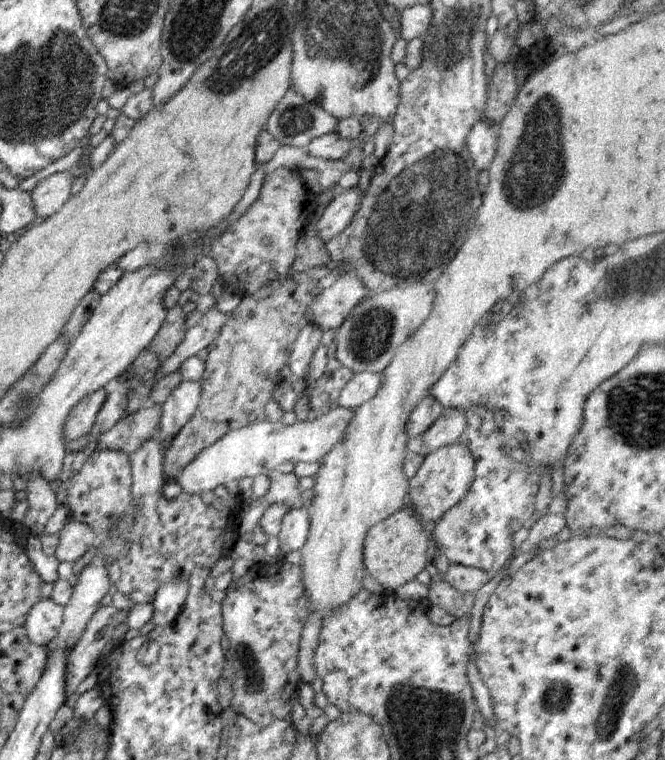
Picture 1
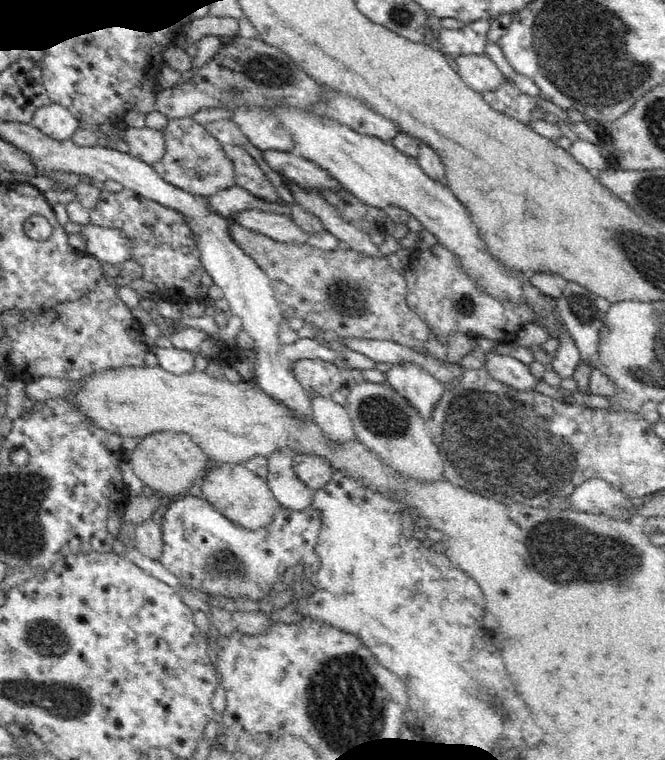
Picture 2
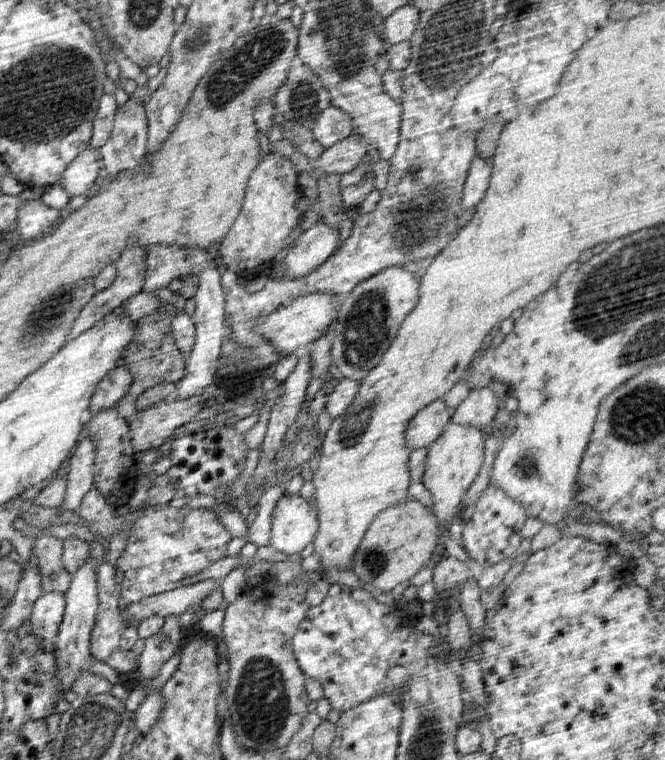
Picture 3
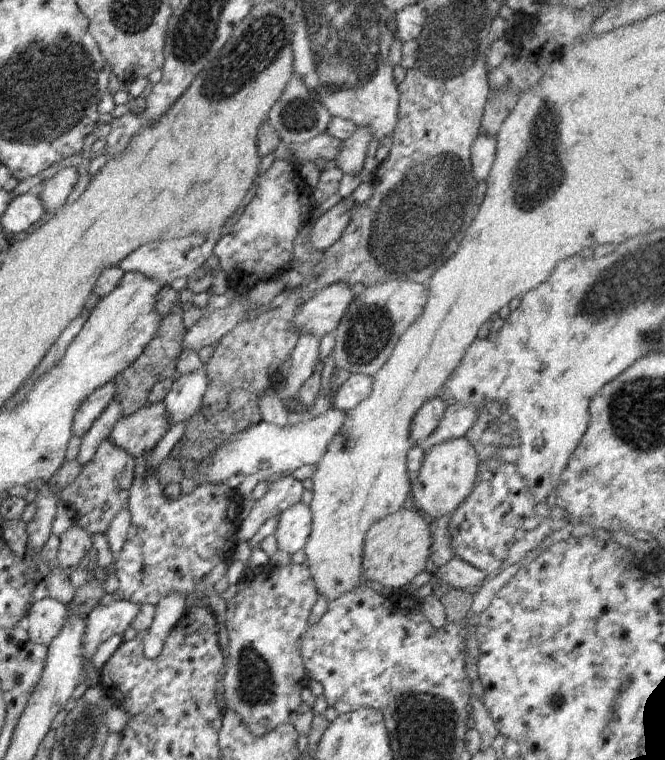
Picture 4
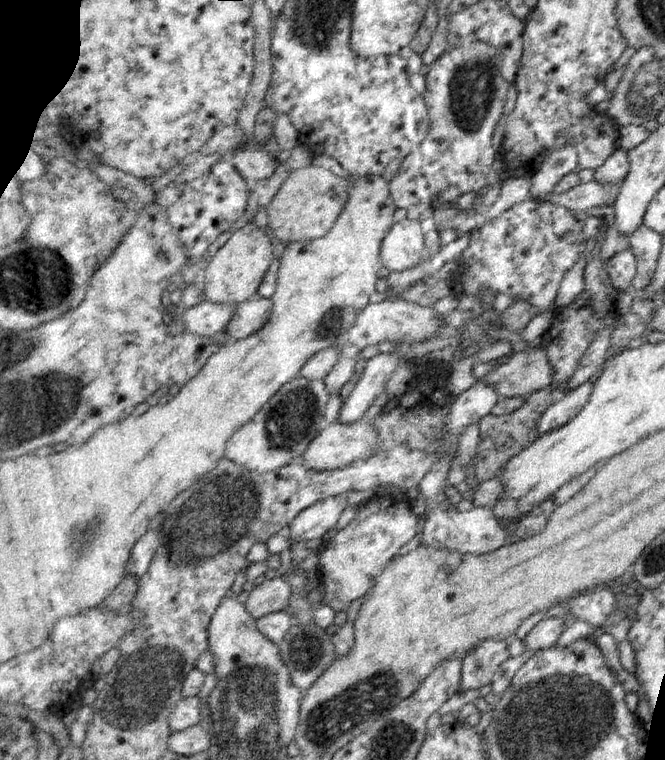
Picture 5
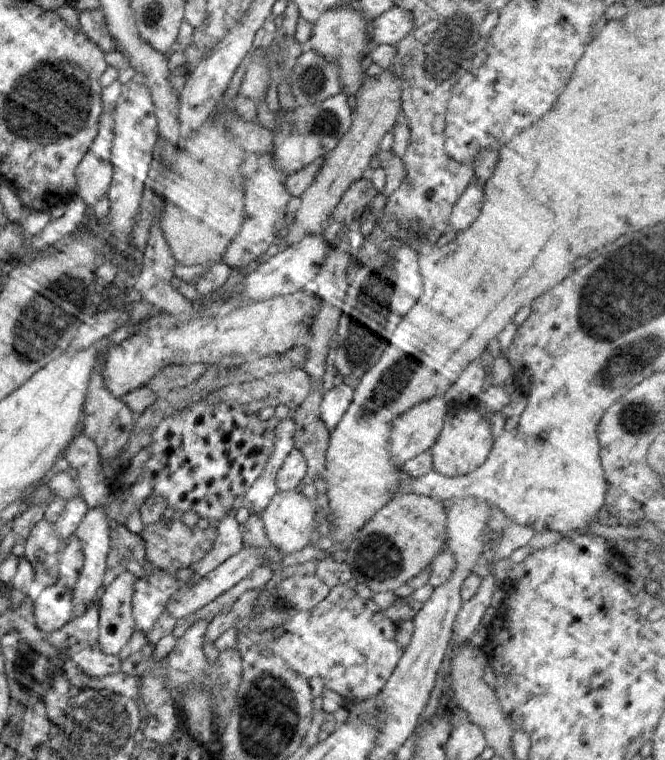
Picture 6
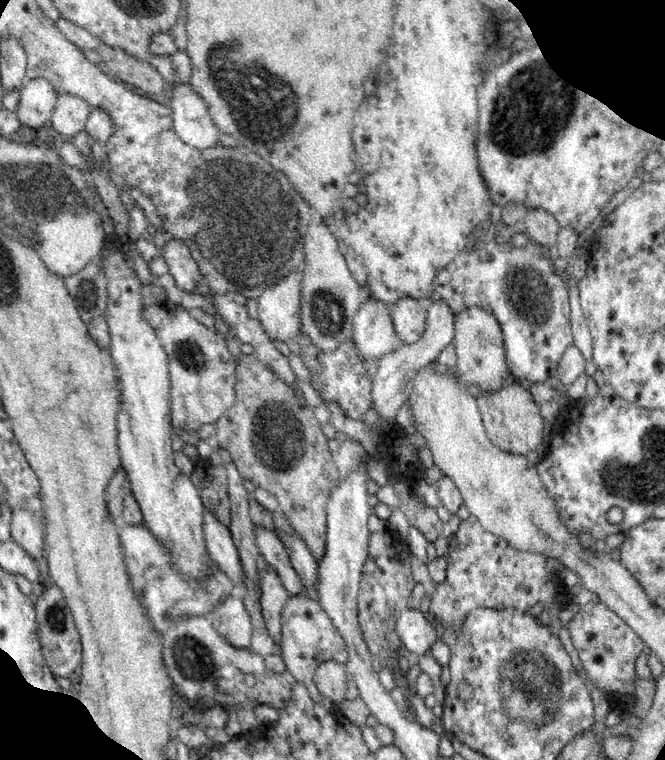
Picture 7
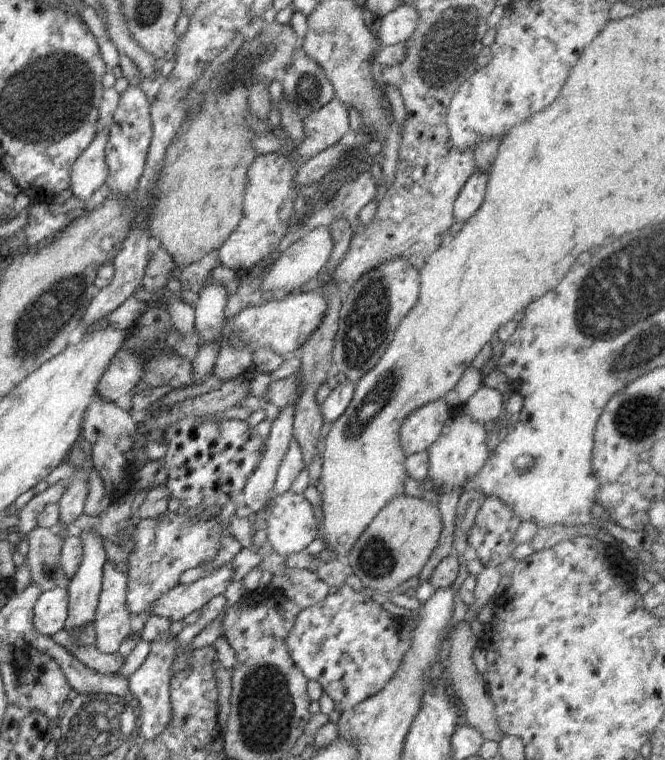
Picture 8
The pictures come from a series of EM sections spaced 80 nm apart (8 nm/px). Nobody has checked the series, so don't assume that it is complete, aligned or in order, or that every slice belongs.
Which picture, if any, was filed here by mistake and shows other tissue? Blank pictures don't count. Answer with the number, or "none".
none

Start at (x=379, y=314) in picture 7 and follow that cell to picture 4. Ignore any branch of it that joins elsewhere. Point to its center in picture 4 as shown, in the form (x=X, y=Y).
(x=357, y=387)

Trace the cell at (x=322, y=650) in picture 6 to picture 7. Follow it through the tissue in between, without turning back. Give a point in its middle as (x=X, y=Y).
(x=610, y=454)

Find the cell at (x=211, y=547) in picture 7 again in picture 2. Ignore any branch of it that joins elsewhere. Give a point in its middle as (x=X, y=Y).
(x=291, y=167)

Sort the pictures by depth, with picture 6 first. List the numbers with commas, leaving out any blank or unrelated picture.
6, 8, 3, 5, 4, 1, 2, 7

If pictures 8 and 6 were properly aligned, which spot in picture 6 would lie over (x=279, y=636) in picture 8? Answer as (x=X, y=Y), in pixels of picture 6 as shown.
(x=279, y=636)

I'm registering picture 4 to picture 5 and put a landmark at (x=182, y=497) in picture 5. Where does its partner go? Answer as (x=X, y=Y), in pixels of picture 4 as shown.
(x=454, y=233)

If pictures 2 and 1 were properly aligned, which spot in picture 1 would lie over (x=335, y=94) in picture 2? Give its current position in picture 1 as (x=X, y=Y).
(x=49, y=343)

